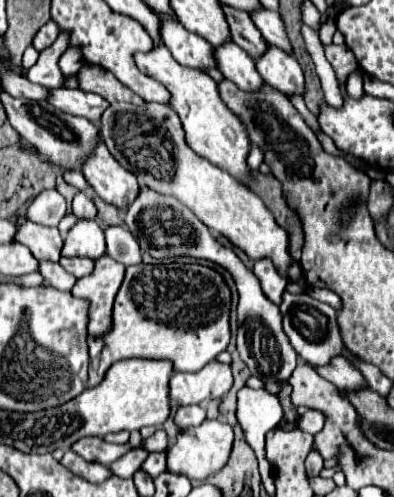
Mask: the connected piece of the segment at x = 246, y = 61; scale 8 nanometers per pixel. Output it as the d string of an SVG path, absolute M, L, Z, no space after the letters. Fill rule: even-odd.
M225 43L217 47L215 57L219 61L217 69L225 75L225 79L233 81L243 91L261 91L263 79L255 69L255 61L235 43Z

